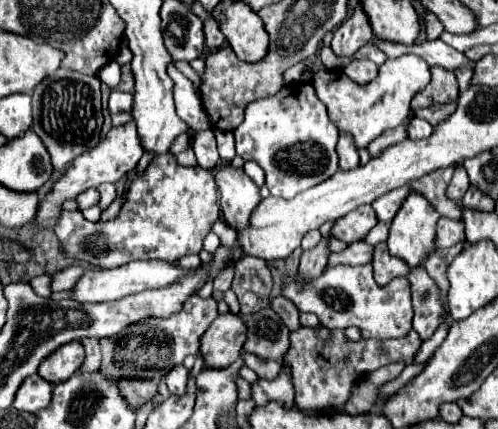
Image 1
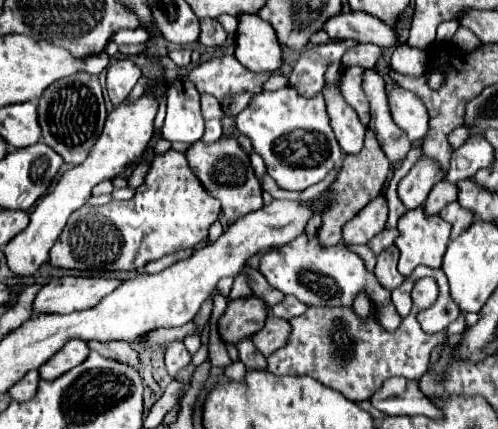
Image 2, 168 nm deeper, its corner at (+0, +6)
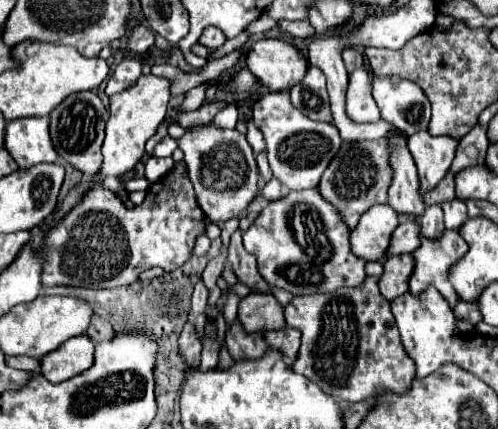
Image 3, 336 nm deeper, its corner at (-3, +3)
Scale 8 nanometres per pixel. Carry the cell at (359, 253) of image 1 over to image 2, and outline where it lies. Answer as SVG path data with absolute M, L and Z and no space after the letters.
M392 228L392 230L384 230L384 232L380 232L380 234L376 234L370 242L368 242L368 246L374 250L374 254L378 256L384 248L388 248L388 246L392 246L394 244L394 240L396 240L396 236L398 236L400 232L398 232L398 228Z

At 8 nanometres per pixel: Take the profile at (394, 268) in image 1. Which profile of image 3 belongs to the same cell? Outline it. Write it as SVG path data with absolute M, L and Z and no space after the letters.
M391 255L385 263L383 263L383 275L379 279L379 287L381 287L381 295L385 299L395 299L403 293L409 291L407 287L407 279L413 271L413 255Z

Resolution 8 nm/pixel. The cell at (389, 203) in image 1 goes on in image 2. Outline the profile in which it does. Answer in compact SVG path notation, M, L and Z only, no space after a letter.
M420 156L418 162L412 166L412 170L400 180L398 196L408 210L420 208L426 196L430 194L432 186L440 180L444 180L444 172L440 172L440 164L428 160L426 156Z

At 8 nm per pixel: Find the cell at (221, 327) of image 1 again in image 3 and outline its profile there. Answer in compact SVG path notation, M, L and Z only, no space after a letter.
M253 291L239 301L239 323L247 333L273 331L285 325L283 307L271 293Z

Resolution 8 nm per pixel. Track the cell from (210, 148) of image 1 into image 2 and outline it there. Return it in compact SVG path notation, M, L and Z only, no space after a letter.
M208 120L202 140L214 142L214 140L220 140L220 138L222 138L222 120Z

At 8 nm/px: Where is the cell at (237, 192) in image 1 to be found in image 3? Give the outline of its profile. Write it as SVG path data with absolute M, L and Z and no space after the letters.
M199 125L187 129L187 133L179 139L179 149L185 153L185 163L199 205L203 207L203 213L211 219L211 223L243 217L251 201L259 195L257 161L245 135L241 135L237 129Z

